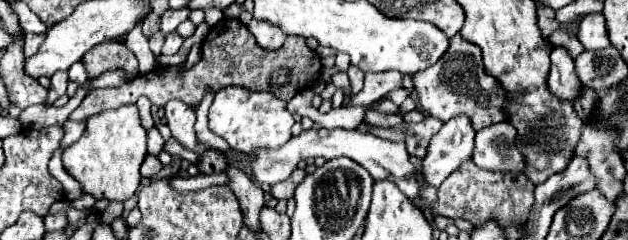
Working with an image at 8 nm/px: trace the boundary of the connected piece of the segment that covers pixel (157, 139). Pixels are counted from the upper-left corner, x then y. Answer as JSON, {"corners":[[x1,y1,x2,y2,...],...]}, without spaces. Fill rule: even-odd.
{"corners":[[151,129,149,133,147,133,147,145,149,145,149,155,153,155,153,157,157,157,161,151,163,151,163,137,161,137,161,133,157,131,157,129]]}

